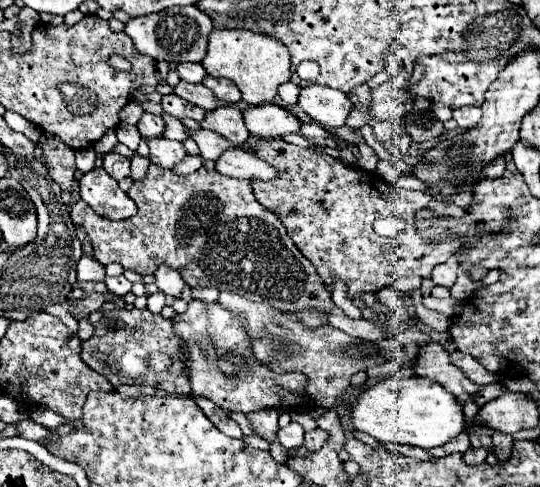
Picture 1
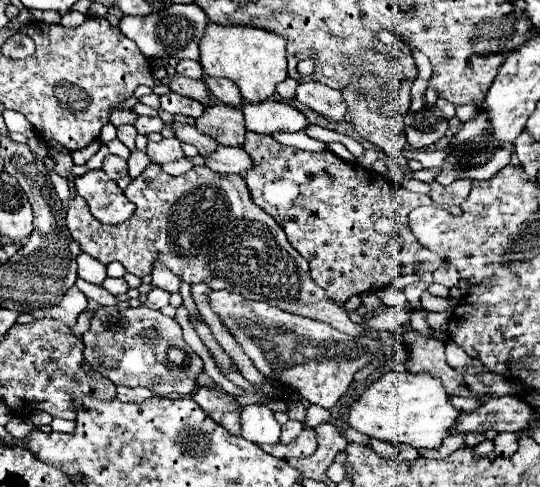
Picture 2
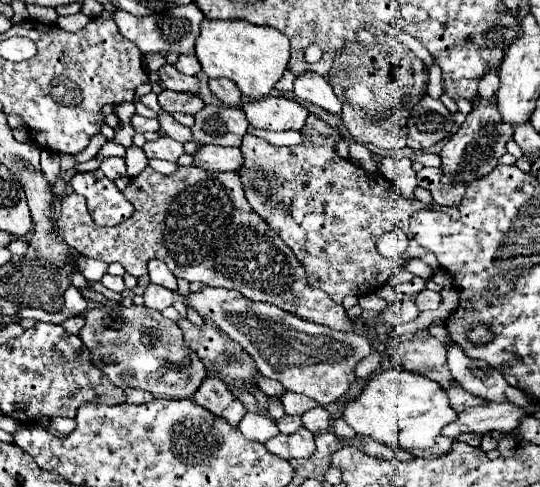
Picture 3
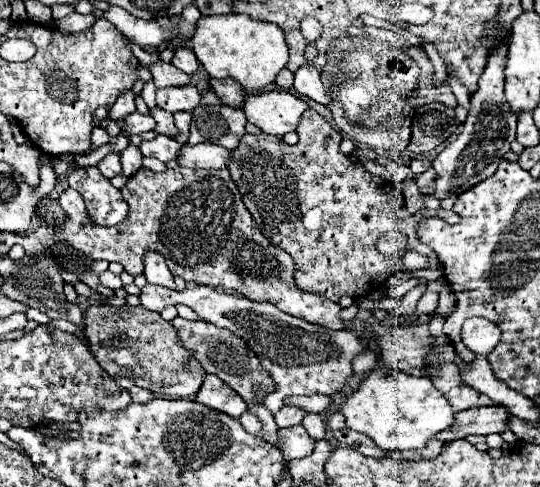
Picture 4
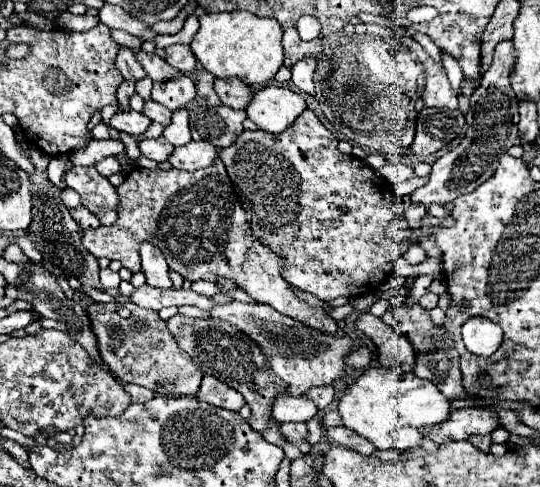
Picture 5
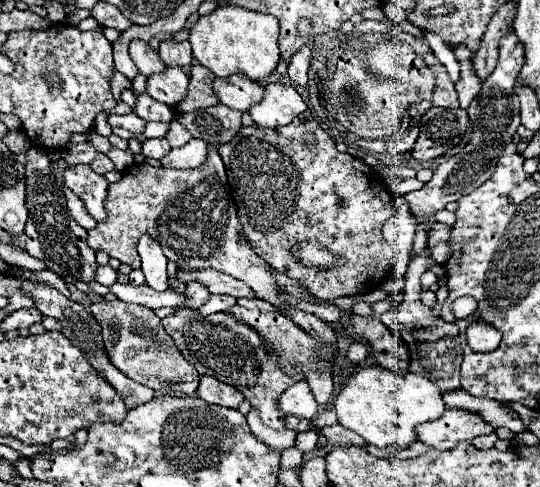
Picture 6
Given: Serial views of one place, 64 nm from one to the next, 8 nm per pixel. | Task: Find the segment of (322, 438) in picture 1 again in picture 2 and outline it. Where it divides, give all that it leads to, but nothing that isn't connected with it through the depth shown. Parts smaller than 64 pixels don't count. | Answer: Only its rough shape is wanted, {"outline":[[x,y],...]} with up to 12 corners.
{"outline":[[304,428],[294,444],[260,444],[276,458],[304,458],[318,448],[314,428]]}

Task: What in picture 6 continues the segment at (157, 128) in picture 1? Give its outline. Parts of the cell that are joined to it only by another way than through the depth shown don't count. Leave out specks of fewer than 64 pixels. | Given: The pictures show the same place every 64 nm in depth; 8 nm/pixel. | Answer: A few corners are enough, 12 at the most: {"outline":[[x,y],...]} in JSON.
{"outline":[[136,112],[124,116],[108,116],[108,124],[130,130],[132,134],[144,132],[144,122]]}

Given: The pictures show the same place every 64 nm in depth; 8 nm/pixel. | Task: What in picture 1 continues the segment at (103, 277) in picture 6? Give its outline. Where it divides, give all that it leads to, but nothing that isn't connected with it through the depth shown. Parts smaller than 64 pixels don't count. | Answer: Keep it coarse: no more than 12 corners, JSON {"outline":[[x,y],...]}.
{"outline":[[106,276],[104,282],[116,296],[126,296],[132,282],[120,276]]}

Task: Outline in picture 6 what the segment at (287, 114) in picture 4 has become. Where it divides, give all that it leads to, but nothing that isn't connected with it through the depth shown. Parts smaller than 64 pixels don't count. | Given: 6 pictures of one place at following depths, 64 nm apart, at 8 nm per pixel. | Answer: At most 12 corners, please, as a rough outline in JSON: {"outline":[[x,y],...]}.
{"outline":[[266,84],[248,114],[262,128],[290,124],[306,102],[288,84]]}

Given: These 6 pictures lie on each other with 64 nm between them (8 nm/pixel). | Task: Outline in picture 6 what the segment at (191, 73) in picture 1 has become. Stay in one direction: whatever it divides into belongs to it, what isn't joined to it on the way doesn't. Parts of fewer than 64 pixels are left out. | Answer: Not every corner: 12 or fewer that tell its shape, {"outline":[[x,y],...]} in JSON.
{"outline":[[160,42],[166,66],[192,66],[190,42]]}

